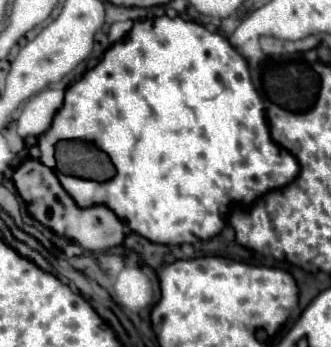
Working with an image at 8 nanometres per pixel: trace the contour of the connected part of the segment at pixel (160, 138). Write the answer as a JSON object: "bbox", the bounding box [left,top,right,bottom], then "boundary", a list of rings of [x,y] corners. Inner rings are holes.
{"bbox":[38,16,300,244],"boundary":[[[158,16],[152,20],[136,20],[132,30],[126,34],[126,38],[122,42],[112,44],[104,58],[98,62],[98,66],[94,66],[92,70],[88,70],[76,84],[72,84],[70,88],[66,88],[66,96],[64,96],[64,104],[62,108],[56,112],[52,126],[38,138],[38,148],[40,148],[40,162],[48,168],[56,167],[55,145],[58,140],[88,140],[92,142],[96,148],[100,148],[102,152],[106,152],[112,160],[112,164],[116,166],[116,176],[108,182],[92,182],[92,180],[84,180],[84,178],[76,178],[73,176],[65,176],[62,173],[56,174],[60,184],[64,186],[64,190],[74,198],[74,202],[80,208],[88,208],[88,206],[96,206],[96,204],[104,204],[108,206],[122,224],[126,224],[132,232],[138,232],[140,236],[148,238],[150,242],[156,244],[194,244],[196,240],[208,240],[214,234],[218,234],[226,220],[228,220],[228,208],[236,206],[236,204],[252,204],[258,196],[266,194],[268,190],[274,188],[282,188],[286,184],[290,184],[300,166],[296,162],[296,158],[288,152],[288,150],[280,150],[272,138],[270,138],[270,130],[264,118],[264,104],[250,80],[250,72],[248,72],[248,64],[246,60],[228,44],[228,40],[224,36],[220,36],[218,32],[210,32],[206,26],[192,22],[192,20],[182,20],[180,16],[176,18],[168,18],[168,16]]]}

